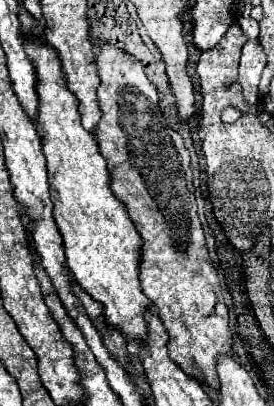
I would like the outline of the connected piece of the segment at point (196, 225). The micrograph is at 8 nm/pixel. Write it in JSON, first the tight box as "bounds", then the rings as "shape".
{"bounds":[95,43,233,389],"shape":[[[105,43],[97,51],[97,69],[101,77],[101,85],[97,89],[101,121],[97,125],[95,137],[101,155],[107,159],[107,167],[111,173],[111,189],[117,195],[117,199],[127,205],[127,211],[145,241],[141,249],[141,289],[153,301],[157,315],[167,329],[171,359],[185,373],[189,373],[189,377],[213,389],[219,389],[219,379],[215,369],[217,357],[231,355],[233,335],[229,331],[229,313],[221,295],[219,277],[209,259],[203,227],[197,217],[189,153],[183,145],[181,135],[175,135],[175,131],[167,127],[161,109],[157,105],[159,101],[157,89],[147,79],[143,65],[137,59]]]}

